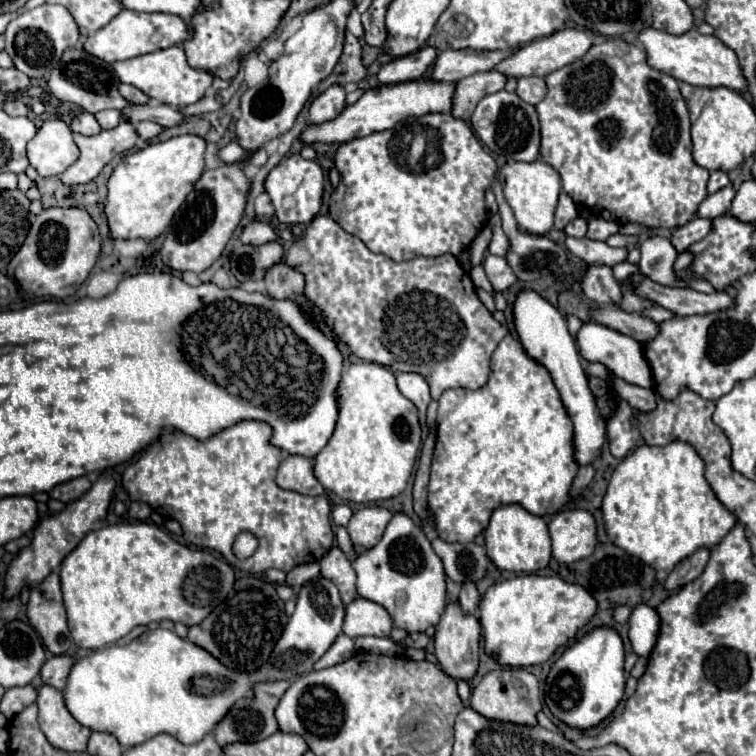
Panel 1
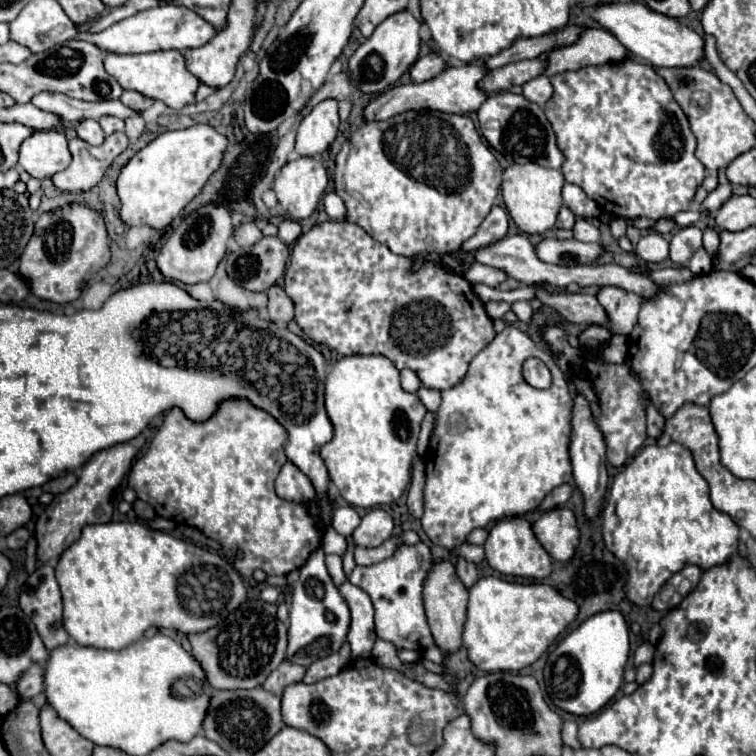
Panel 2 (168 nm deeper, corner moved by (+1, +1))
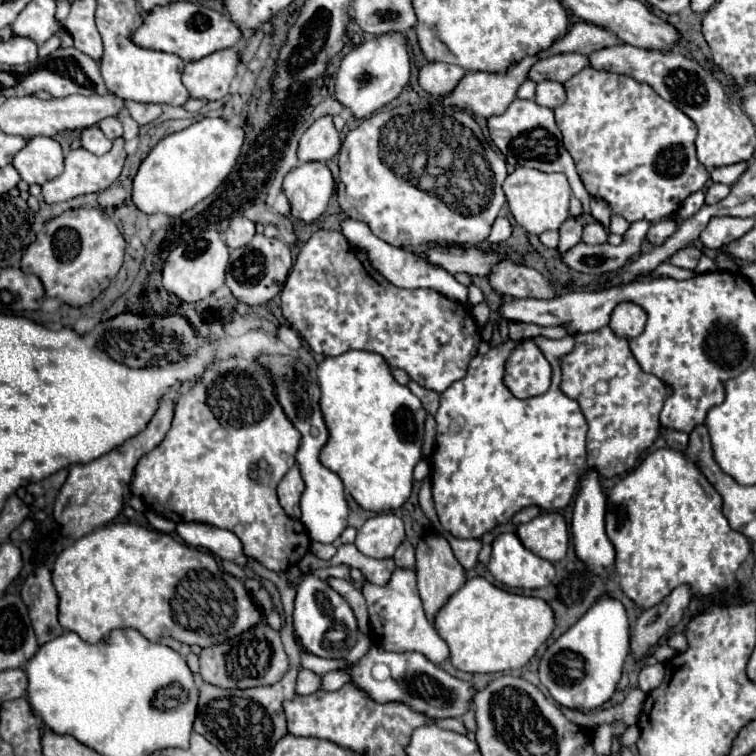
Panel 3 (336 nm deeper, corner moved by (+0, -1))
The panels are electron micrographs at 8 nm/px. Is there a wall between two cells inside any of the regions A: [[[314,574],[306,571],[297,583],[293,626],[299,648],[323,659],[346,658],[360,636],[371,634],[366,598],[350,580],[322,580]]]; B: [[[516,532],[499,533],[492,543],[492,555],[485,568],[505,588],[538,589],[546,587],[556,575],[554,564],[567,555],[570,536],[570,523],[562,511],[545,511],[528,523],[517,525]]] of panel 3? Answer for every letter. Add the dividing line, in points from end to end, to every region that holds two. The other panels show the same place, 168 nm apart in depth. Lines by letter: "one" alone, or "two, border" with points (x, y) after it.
A: two, border (328, 580), (327, 582), (349, 604), (355, 616), (360, 635)
B: two, border (516, 532), (519, 540), (527, 548), (553, 564)

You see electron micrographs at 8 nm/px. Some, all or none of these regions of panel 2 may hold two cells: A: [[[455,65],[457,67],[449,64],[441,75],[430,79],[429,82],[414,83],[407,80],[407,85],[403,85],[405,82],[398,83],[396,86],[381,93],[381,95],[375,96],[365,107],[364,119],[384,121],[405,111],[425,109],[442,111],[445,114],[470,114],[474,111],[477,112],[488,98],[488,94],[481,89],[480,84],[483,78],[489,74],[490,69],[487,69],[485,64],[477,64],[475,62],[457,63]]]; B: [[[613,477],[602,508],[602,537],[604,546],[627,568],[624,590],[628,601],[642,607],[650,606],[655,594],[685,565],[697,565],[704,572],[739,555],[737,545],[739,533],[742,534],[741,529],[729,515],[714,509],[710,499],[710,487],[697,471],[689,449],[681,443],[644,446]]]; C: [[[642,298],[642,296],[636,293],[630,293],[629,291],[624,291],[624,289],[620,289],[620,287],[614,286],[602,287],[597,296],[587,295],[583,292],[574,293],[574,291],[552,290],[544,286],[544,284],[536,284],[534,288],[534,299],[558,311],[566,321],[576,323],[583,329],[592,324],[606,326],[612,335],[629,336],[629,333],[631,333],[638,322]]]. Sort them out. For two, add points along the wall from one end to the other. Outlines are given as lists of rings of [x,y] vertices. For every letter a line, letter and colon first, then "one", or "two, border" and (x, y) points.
A: one
B: one
C: two, border (597, 296), (596, 299), (606, 315), (606, 325)

